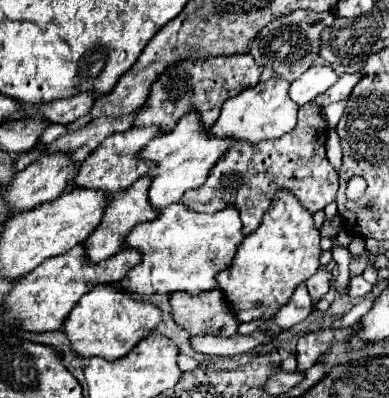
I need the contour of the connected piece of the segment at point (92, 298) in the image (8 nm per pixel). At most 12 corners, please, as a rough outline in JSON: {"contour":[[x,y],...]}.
{"contour":[[116,286],[86,292],[62,332],[82,358],[118,360],[162,320]]}

